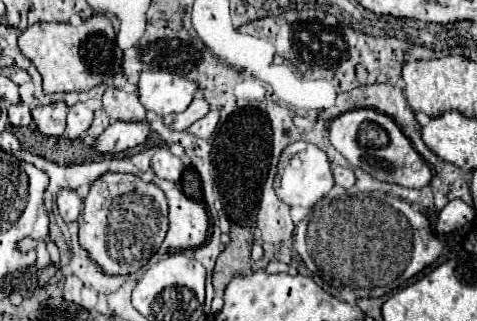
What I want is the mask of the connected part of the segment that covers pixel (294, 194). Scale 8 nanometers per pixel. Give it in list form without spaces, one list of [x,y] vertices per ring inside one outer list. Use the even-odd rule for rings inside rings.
[[[293,142],[289,144],[279,158],[277,164],[277,174],[275,174],[275,182],[273,188],[277,192],[277,196],[289,204],[289,206],[303,206],[303,208],[311,208],[317,200],[321,200],[323,196],[327,196],[333,188],[333,172],[329,168],[329,160],[327,154],[317,148],[311,142]]]

